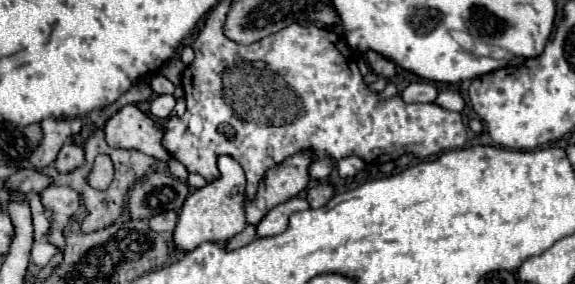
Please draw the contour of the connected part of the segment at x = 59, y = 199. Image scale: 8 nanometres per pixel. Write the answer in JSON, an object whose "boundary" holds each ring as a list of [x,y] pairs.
{"boundary":[[[48,186],[42,194],[42,204],[50,212],[50,230],[46,232],[44,240],[54,244],[56,248],[66,246],[64,242],[64,226],[70,222],[72,214],[78,212],[80,208],[80,196],[72,188],[62,188],[62,186]]]}

